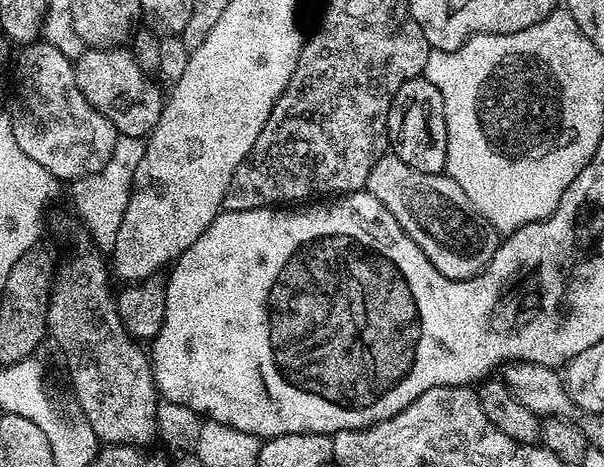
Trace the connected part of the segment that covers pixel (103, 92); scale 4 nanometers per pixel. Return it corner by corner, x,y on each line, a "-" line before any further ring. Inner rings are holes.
89,47
76,58
77,85
83,91
87,103
95,107
117,128
122,137
148,138
159,123
165,107
163,89
152,81
153,77
141,69
128,48
99,49

